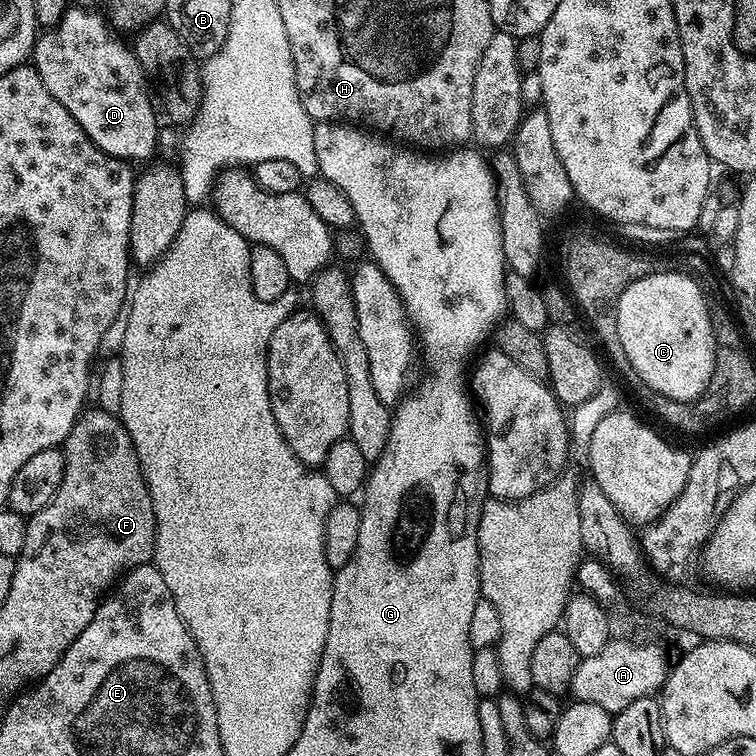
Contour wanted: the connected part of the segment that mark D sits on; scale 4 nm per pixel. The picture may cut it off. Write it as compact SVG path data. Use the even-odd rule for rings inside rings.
M68 6L61 18L56 24L51 25L47 30L41 31L36 37L36 46L32 50L30 57L31 63L34 65L36 72L42 78L42 86L46 86L46 90L50 90L50 94L54 94L54 98L58 98L58 102L62 102L62 106L66 106L66 110L70 110L70 118L74 118L74 122L78 122L78 126L82 126L82 130L86 130L86 134L94 142L94 146L98 146L107 156L113 156L118 160L125 162L133 162L132 160L148 160L156 152L156 112L152 109L152 100L148 97L148 84L146 73L143 66L138 62L135 51L131 47L128 48L112 33L112 28L96 13L92 8L84 8L81 6Z

